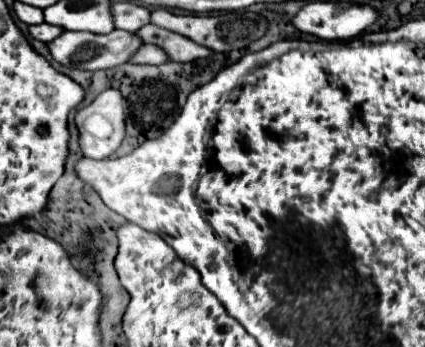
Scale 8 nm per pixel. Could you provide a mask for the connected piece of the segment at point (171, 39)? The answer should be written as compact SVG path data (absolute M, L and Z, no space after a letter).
M153 24L139 28L135 34L143 40L143 44L155 44L155 46L163 48L171 62L185 64L185 62L193 62L193 60L199 60L203 56L209 56L207 48L187 40L185 36L175 36L175 32L155 28Z

